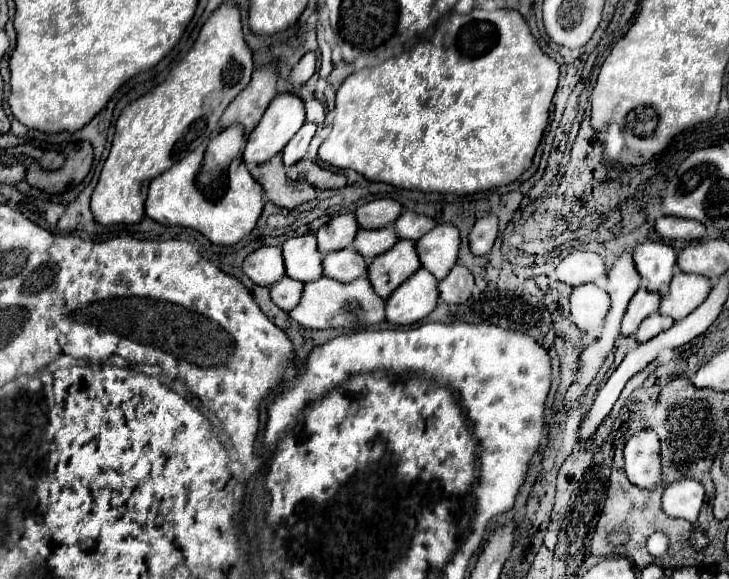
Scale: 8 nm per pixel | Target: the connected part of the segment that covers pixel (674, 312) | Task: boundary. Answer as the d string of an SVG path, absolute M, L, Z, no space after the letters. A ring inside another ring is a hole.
M676 273L668 285L668 291L660 301L660 315L668 315L674 321L690 315L710 293L710 281L702 275L686 275Z

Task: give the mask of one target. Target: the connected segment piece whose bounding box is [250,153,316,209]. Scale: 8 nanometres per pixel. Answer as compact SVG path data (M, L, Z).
M278 153L274 159L270 159L264 165L256 165L252 171L254 179L266 187L266 197L286 209L298 207L304 201L310 201L316 197L316 191L312 185L308 183L290 183L286 179L286 171L284 171L284 163L282 163L282 153Z

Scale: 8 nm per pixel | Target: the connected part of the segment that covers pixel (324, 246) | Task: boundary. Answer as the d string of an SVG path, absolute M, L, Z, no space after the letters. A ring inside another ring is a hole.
M346 213L346 215L338 215L338 217L330 219L326 225L322 225L316 231L318 251L330 253L330 251L350 247L356 231L358 231L358 223L354 219L354 213Z

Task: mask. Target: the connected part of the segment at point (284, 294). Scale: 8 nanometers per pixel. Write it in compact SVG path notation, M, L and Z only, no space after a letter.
M282 277L278 283L272 285L270 297L272 297L272 301L274 301L280 309L290 311L290 307L298 305L302 287L304 287L304 285L302 285L300 281L294 281L294 279L290 279L290 277Z

